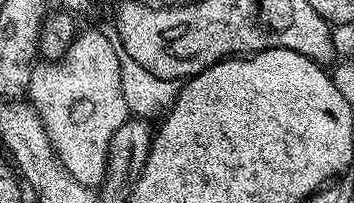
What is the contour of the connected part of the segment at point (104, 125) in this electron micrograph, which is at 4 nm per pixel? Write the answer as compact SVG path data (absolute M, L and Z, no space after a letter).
M88 29L84 34L81 32L76 35L59 61L33 64L26 88L27 100L32 103L44 124L57 159L78 183L89 187L99 186L103 181L110 139L114 131L118 131L118 127L122 127L122 123L130 117L122 93L121 54L113 38L109 34L108 37L96 29Z

